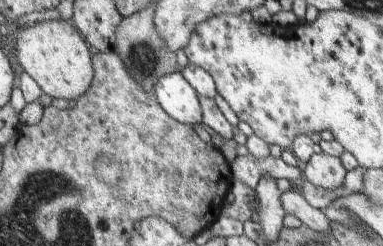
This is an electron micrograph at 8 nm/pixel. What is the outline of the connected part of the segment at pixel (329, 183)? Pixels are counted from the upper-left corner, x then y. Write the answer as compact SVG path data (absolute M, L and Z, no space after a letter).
M313 152L305 162L302 175L317 188L334 190L342 185L345 172L344 164L337 156Z

